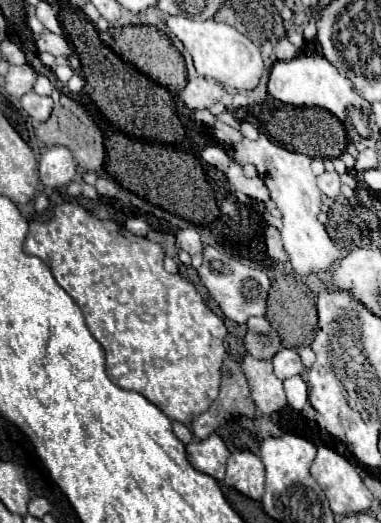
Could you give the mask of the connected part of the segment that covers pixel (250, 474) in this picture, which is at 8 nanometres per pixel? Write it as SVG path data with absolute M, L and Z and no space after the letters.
M236 450L227 460L225 484L237 488L253 500L261 500L265 486L265 468L259 456L249 450Z

